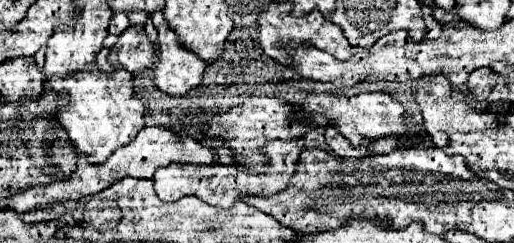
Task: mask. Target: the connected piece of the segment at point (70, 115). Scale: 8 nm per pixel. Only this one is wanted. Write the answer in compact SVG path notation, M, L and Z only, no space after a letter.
M100 69L80 71L66 79L54 77L50 85L54 91L70 99L70 103L60 111L60 123L68 131L76 151L88 157L88 163L104 163L116 151L116 147L128 145L128 141L134 141L136 133L146 127L146 109L134 95L132 75L124 69L114 71L112 75L106 75Z

